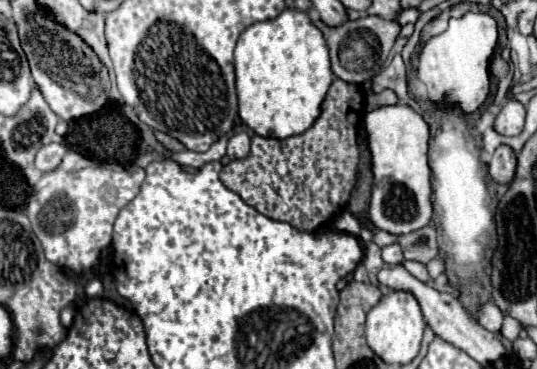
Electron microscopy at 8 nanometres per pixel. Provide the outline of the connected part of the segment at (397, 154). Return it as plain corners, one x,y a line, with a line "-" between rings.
406,105
380,107
366,115
368,147
372,153
374,187
366,219
388,233
406,235
426,227
432,219
432,189
428,167
428,139
426,121

